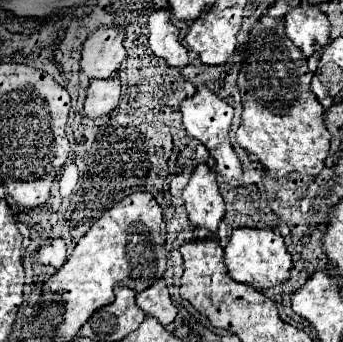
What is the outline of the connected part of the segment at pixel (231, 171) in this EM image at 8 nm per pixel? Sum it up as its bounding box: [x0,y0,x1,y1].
[179,86,243,180]

